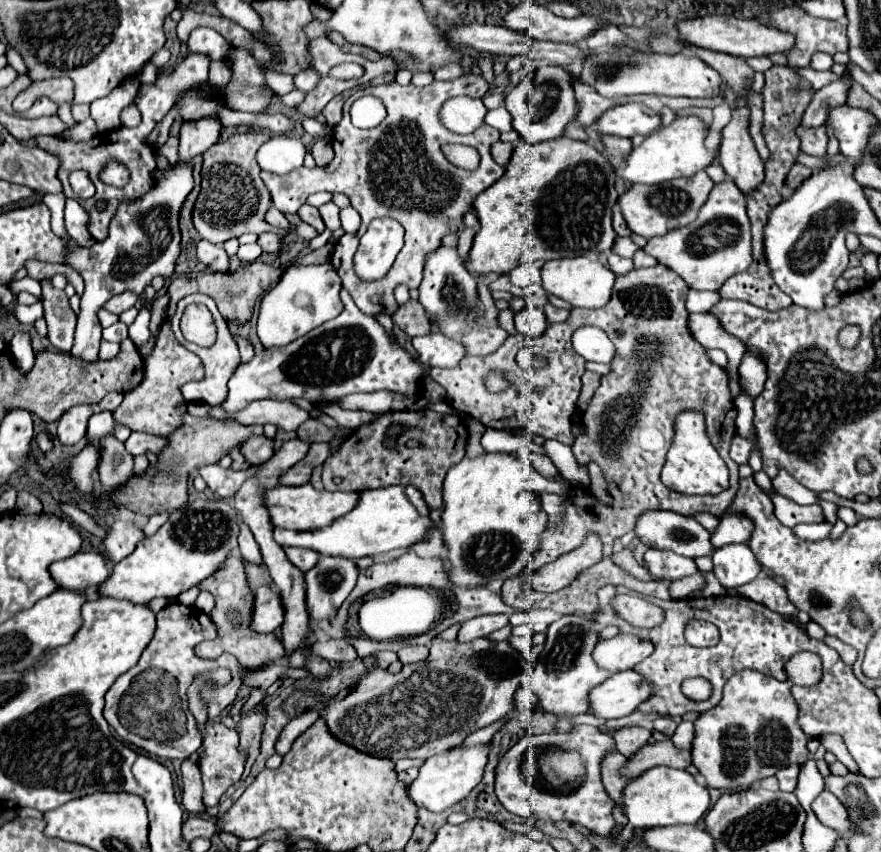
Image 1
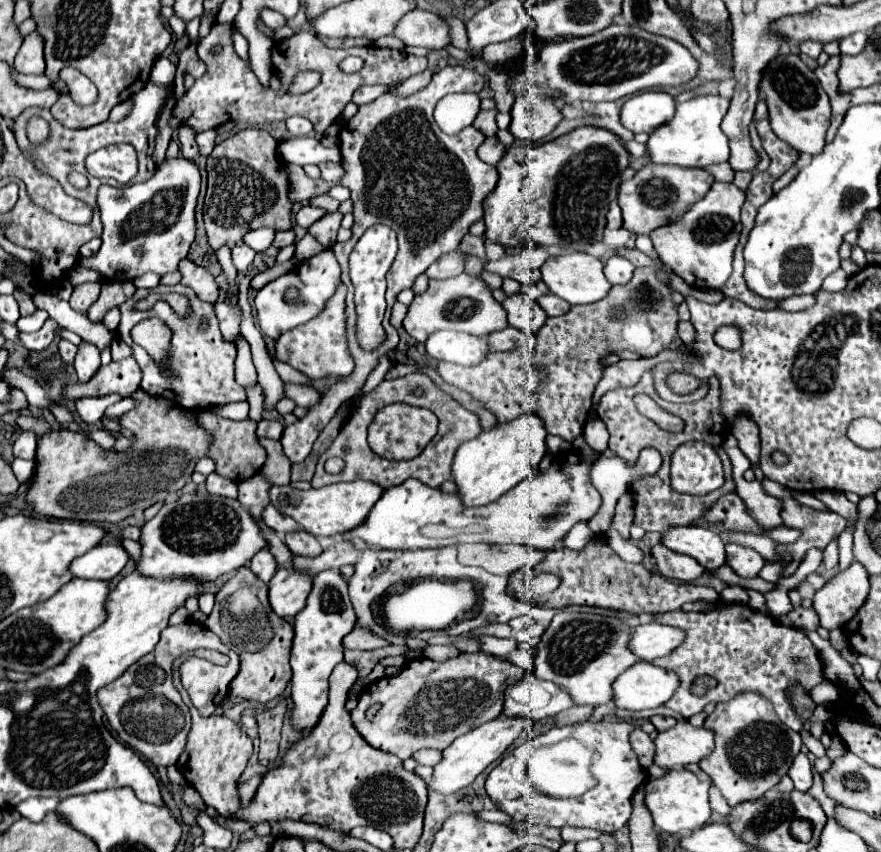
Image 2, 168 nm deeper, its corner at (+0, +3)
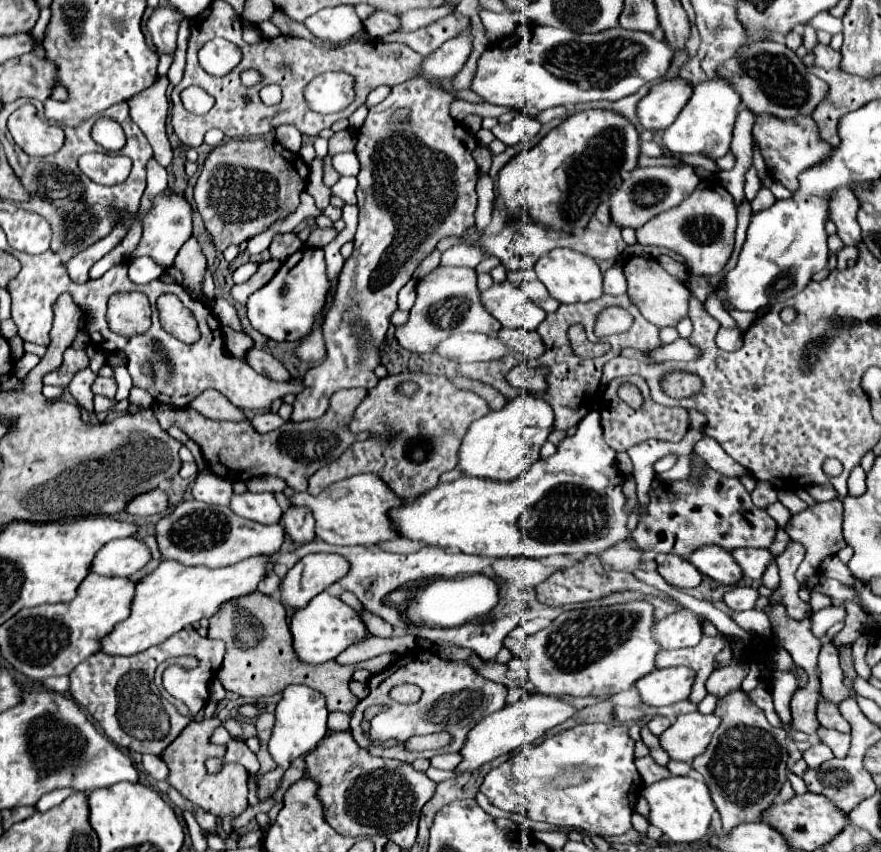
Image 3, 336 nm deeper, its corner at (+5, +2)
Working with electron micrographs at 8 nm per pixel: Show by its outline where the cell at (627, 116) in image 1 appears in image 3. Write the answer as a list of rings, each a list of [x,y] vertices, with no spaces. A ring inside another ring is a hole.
[[[685,80],[655,82],[649,94],[637,104],[637,118],[645,130],[657,132],[669,128],[691,96],[691,86]]]

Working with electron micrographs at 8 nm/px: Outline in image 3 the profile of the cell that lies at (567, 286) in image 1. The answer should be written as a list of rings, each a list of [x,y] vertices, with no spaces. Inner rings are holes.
[[[555,248],[547,256],[541,256],[535,264],[537,278],[545,284],[549,294],[559,300],[561,304],[577,304],[577,302],[591,302],[603,296],[603,276],[597,262],[589,256],[567,248]]]

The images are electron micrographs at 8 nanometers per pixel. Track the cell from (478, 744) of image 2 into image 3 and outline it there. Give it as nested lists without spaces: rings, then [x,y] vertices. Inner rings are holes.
[[[531,694],[531,696],[523,696],[521,700],[517,700],[515,704],[507,704],[503,710],[493,712],[491,716],[485,716],[469,734],[467,740],[461,748],[461,762],[455,766],[457,774],[467,774],[473,772],[477,768],[481,768],[483,764],[495,760],[501,754],[507,754],[523,744],[535,742],[537,738],[541,738],[549,728],[565,722],[567,718],[571,718],[577,710],[555,700],[555,696],[543,696],[543,694]]]

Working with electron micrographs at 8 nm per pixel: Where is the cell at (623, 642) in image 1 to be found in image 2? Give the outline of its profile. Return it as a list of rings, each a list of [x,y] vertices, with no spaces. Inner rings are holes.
[[[648,623],[640,625],[632,639],[630,651],[642,657],[644,661],[652,661],[656,657],[664,657],[674,651],[684,641],[684,631],[678,627],[668,627],[662,623]]]

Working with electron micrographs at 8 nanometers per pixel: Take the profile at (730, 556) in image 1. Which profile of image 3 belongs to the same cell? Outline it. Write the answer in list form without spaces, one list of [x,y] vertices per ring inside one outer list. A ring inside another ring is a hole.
[[[735,548],[731,556],[741,566],[743,576],[751,580],[761,580],[769,560],[773,558],[769,550],[761,550],[761,548]]]

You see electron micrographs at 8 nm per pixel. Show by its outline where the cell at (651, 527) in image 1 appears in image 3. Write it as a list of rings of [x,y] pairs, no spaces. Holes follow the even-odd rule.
[[[701,546],[689,556],[691,564],[697,566],[697,570],[721,584],[733,584],[743,574],[739,564],[735,564],[733,556],[719,548],[719,546]]]

